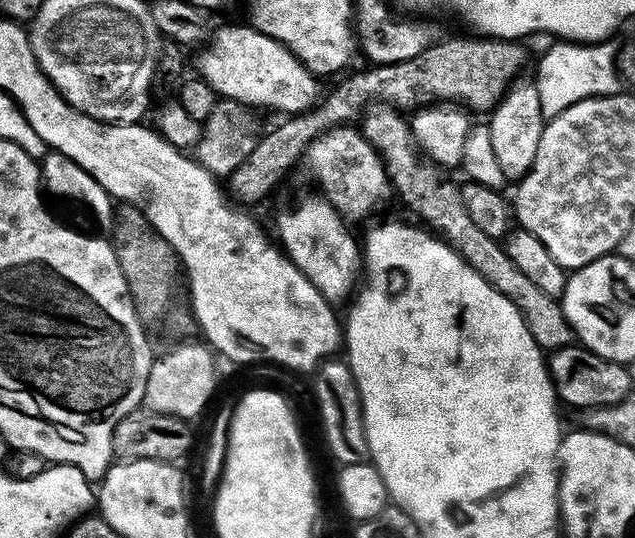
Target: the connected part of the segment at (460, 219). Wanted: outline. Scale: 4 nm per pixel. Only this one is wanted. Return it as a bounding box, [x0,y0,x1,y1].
[359,104,575,351]

